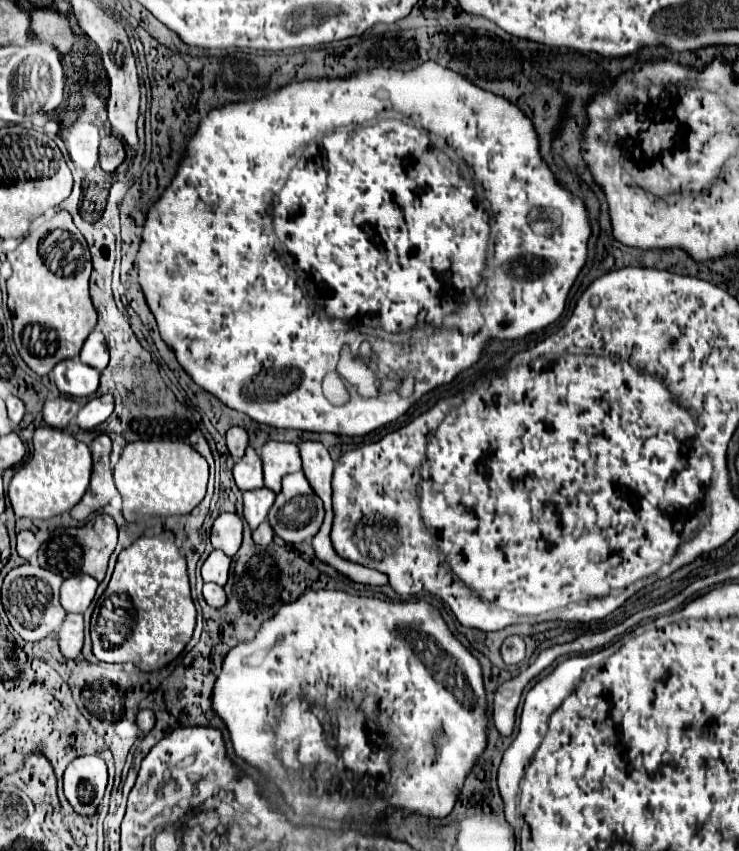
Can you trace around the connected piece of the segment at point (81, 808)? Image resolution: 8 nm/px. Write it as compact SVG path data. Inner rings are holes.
M96 755L78 757L68 765L64 773L64 795L80 817L90 819L98 813L106 779L106 763Z

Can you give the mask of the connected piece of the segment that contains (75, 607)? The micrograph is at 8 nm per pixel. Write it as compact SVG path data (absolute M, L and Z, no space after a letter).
M76 575L62 583L60 587L60 603L66 613L84 613L94 599L98 581L88 575Z

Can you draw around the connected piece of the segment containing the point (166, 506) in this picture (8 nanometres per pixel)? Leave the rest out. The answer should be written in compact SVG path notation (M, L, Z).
M148 439L128 443L114 467L114 483L124 499L124 519L136 521L142 515L186 515L206 495L208 463L184 441Z

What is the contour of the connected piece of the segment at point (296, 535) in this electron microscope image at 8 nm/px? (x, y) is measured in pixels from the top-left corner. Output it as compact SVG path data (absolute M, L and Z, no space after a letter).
M300 471L300 473L292 473L292 475L284 477L282 491L276 495L276 501L274 501L274 505L270 509L270 515L268 515L268 523L272 525L274 533L280 535L290 545L300 543L300 541L310 541L316 535L316 531L320 529L322 519L324 519L322 501L312 491L304 473Z

